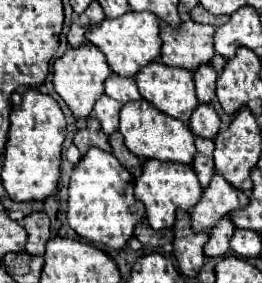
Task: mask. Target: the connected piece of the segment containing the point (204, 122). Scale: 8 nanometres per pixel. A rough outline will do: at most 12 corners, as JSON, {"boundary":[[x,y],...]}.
{"boundary":[[200,103],[188,127],[198,137],[214,139],[220,117],[212,105]]}

